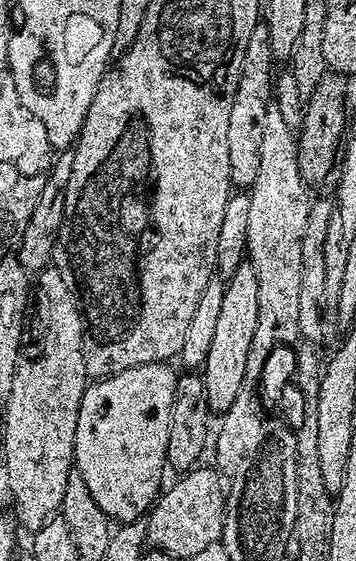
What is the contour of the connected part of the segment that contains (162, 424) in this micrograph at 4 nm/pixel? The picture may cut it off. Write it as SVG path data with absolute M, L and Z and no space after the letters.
M148 363L113 375L109 379L90 382L79 405L79 421L75 425L73 462L76 474L83 477L95 505L118 524L142 518L156 503L163 490L161 478L167 472L167 437L171 425L171 405L175 397L177 375L169 363Z

